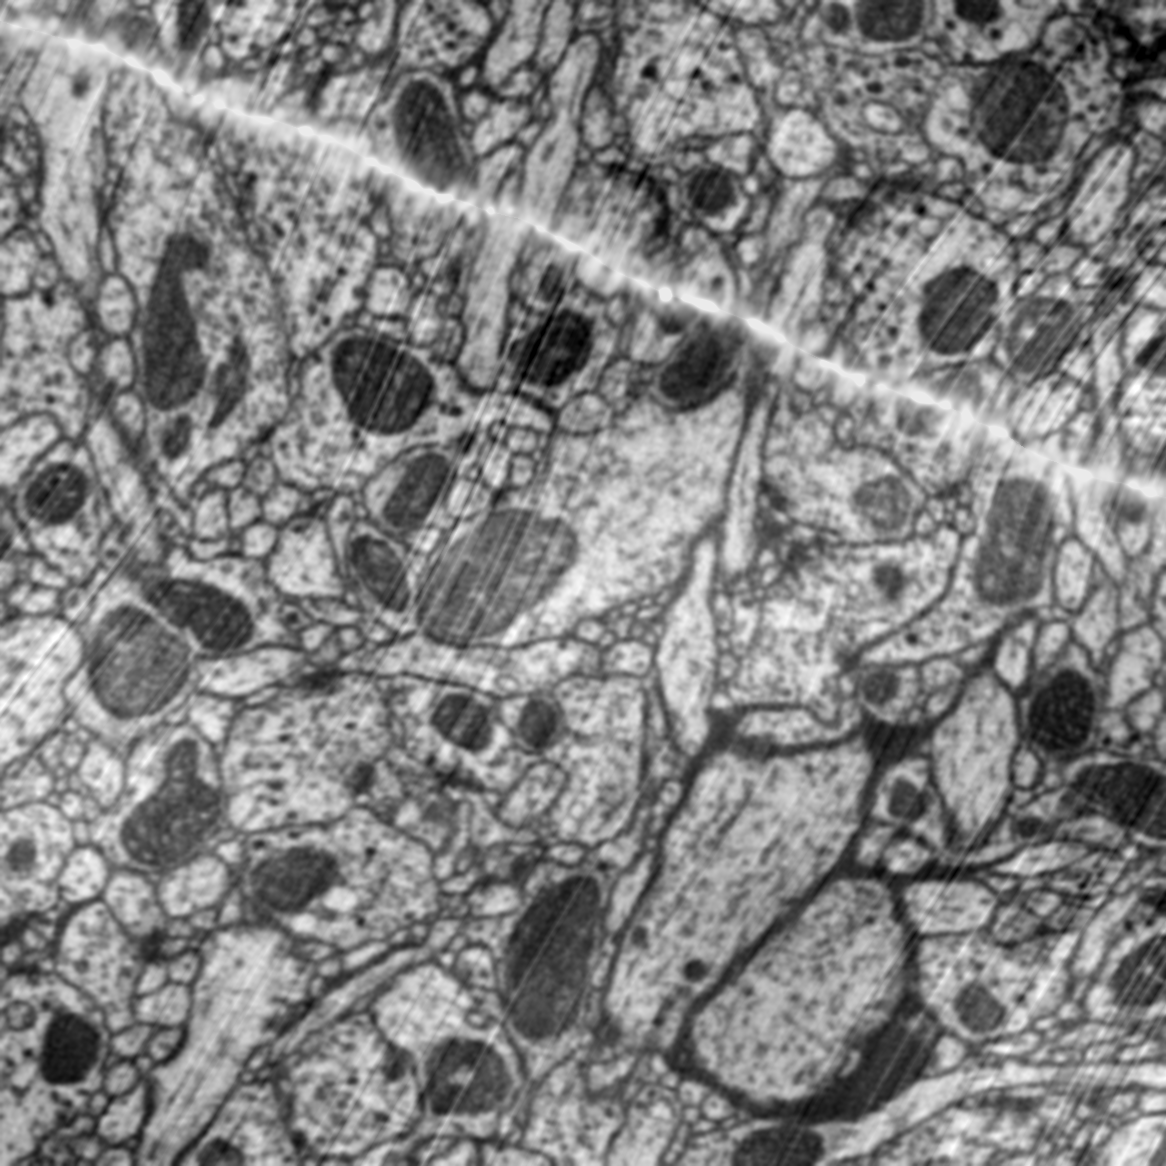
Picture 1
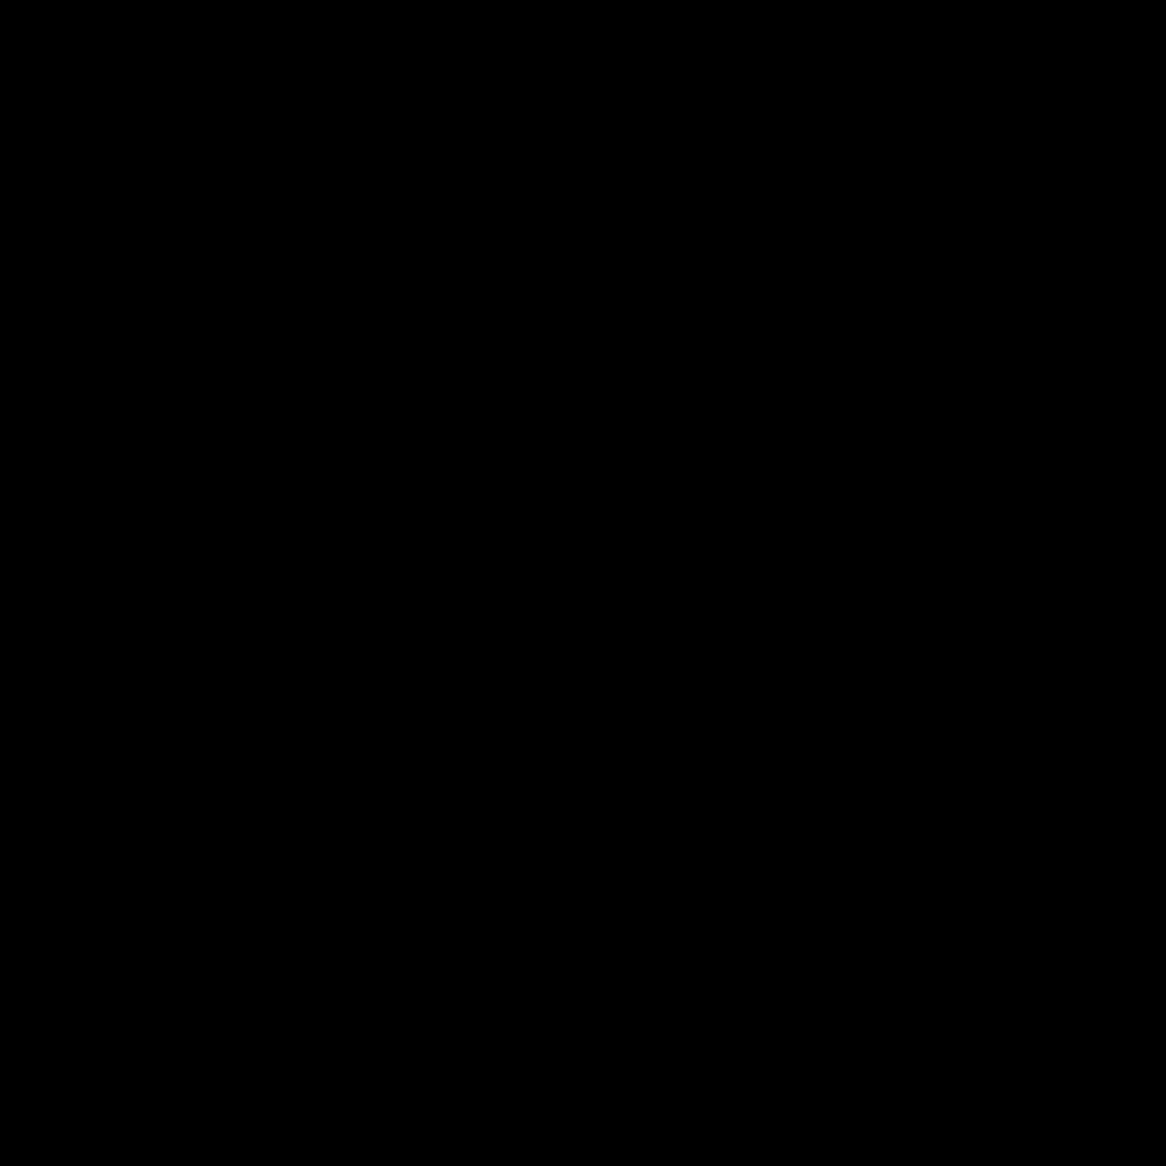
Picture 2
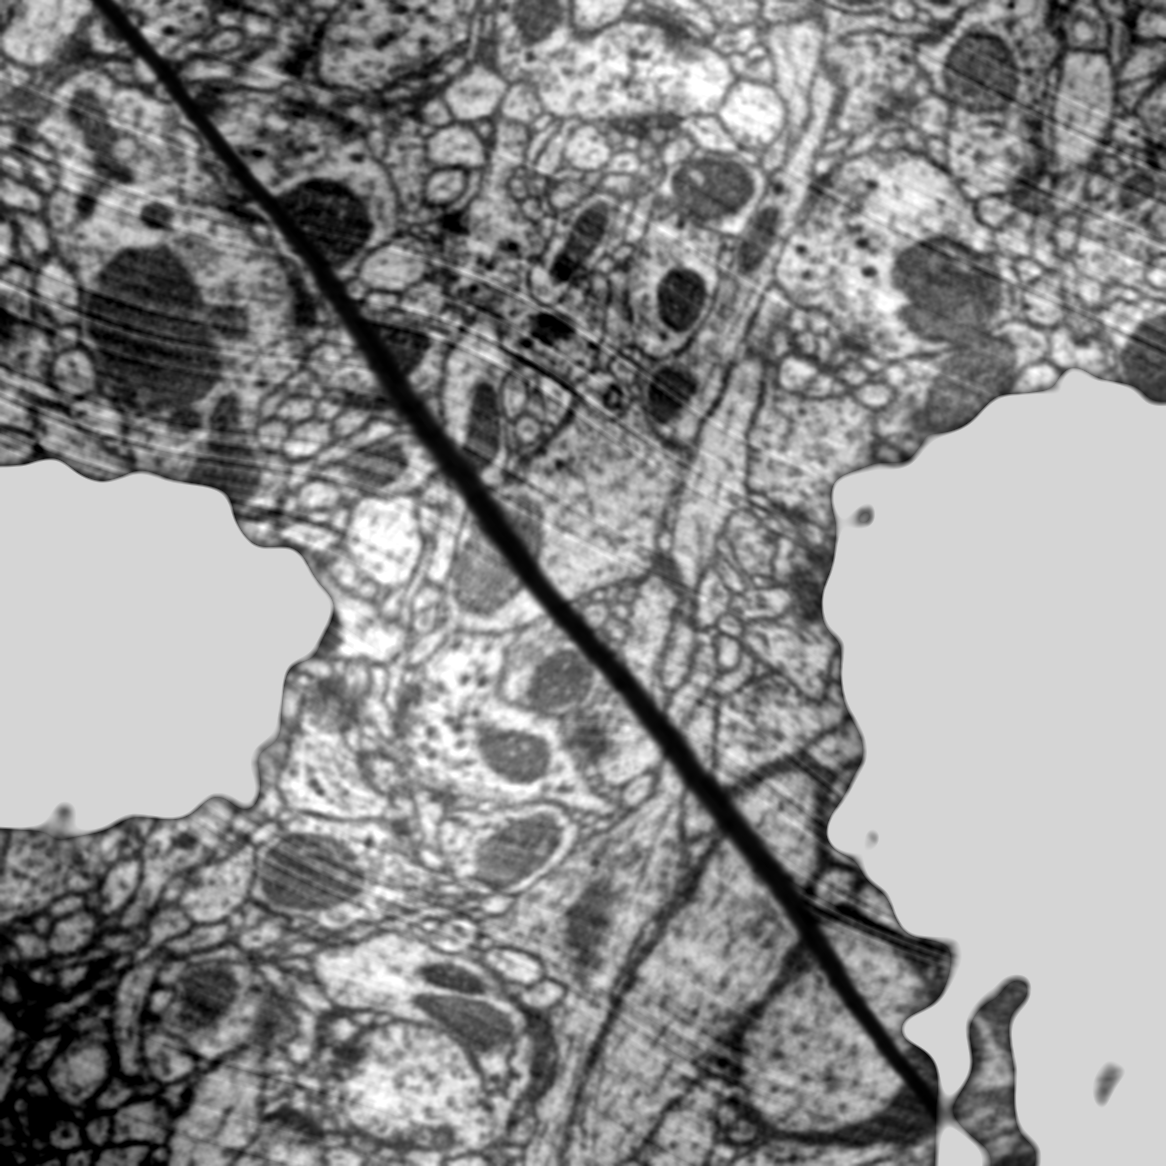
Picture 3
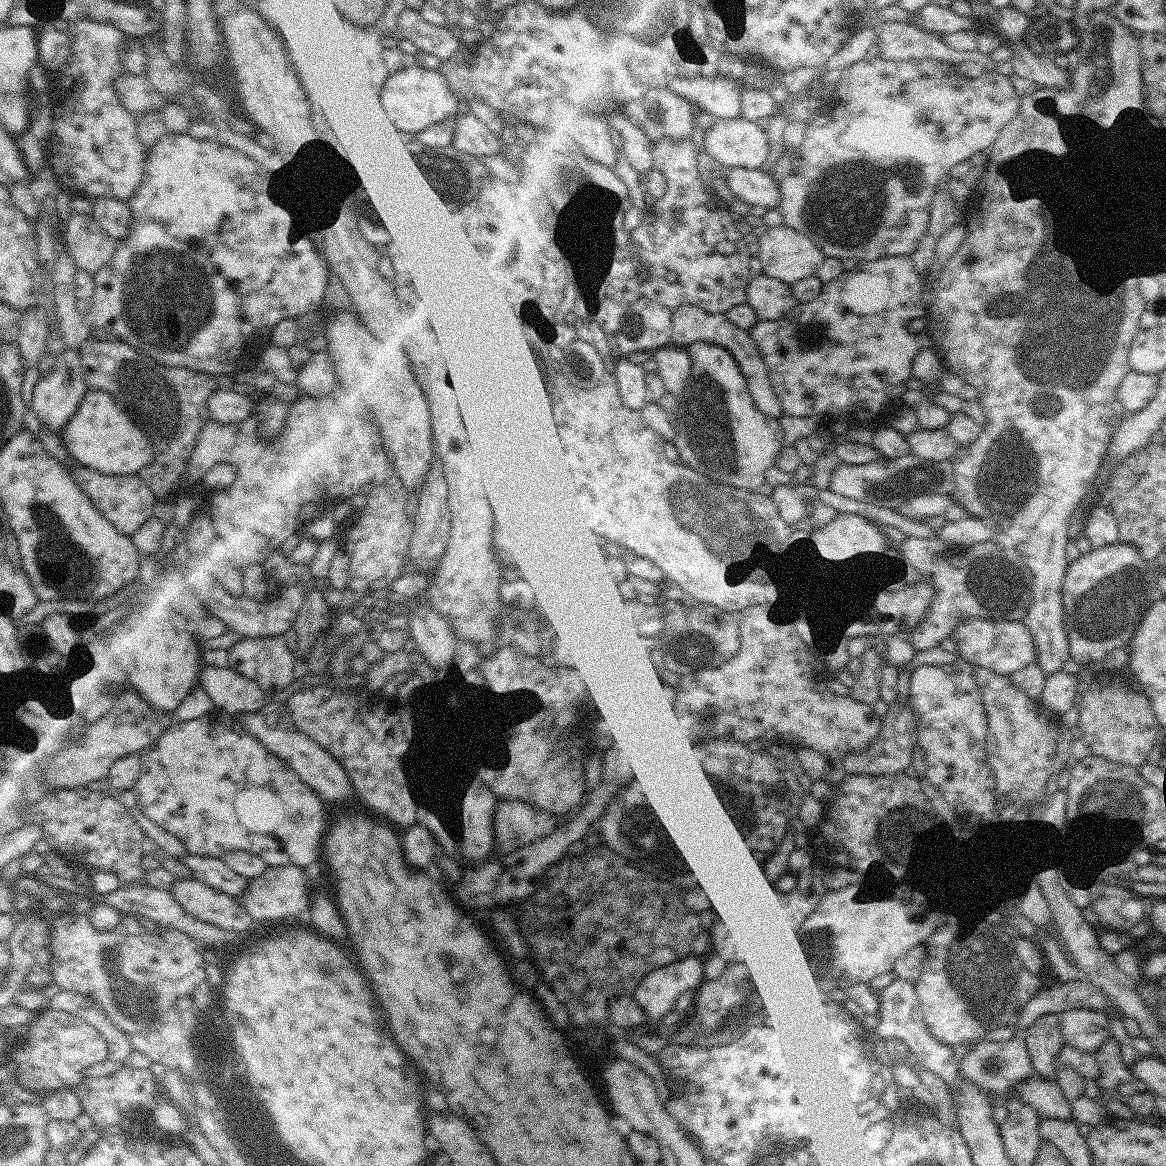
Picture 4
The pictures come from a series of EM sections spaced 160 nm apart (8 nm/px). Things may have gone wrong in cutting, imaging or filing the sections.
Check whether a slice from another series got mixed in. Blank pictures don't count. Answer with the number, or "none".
none

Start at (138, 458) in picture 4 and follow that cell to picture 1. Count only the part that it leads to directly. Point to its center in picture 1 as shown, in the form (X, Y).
(1047, 402)

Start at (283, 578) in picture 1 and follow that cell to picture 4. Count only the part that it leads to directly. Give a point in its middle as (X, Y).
(852, 546)

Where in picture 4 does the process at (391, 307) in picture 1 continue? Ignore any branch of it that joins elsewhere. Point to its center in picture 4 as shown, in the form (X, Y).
(787, 256)

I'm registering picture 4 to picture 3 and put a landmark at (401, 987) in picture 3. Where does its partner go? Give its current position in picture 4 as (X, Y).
(824, 970)

